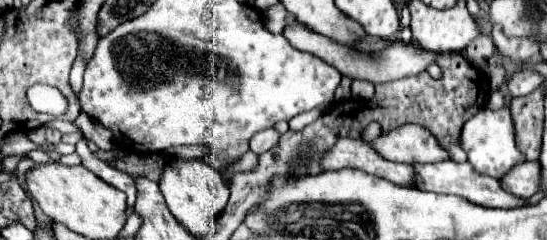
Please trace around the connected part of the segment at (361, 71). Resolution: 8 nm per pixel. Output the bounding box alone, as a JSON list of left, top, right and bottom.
[283,20,437,84]

